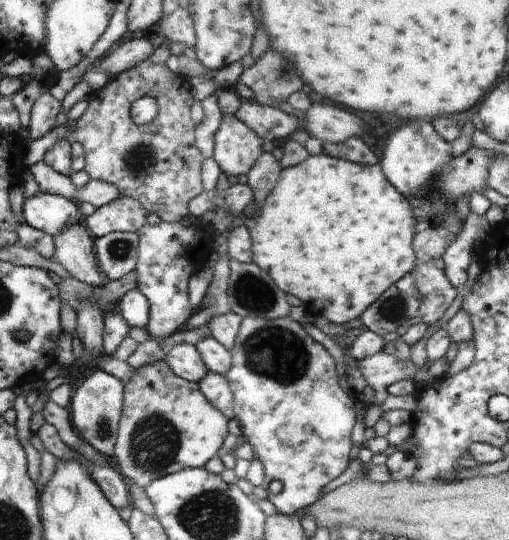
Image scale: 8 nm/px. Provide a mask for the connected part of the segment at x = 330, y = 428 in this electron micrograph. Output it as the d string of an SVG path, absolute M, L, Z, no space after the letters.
M289 316L277 318L274 320L266 320L263 318L242 318L238 335L236 335L236 343L230 349L230 369L224 375L228 385L232 391L233 413L235 419L241 424L238 433L246 438L247 443L253 448L253 453L256 459L262 463L264 469L264 483L262 486L268 489L272 481L278 480L282 483L282 491L278 495L270 494L267 498L278 514L292 516L300 509L307 509L312 503L315 503L322 495L322 489L326 487L331 481L342 475L350 465L350 450L353 443L351 441L351 434L354 425L356 425L356 397L350 397L350 393L342 391L338 385L338 377L335 367L334 359L329 355L328 351L320 344L314 341L308 333L303 329L302 325L292 320Z

